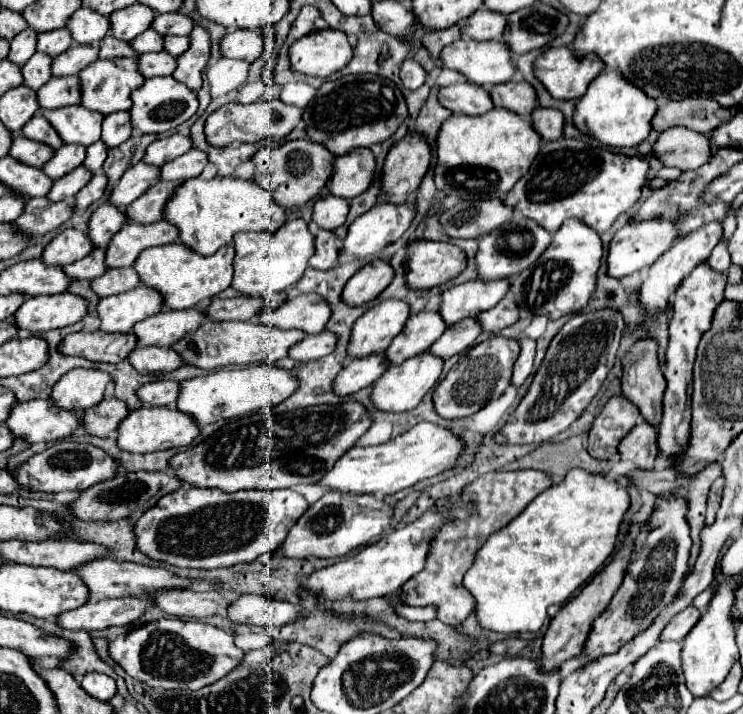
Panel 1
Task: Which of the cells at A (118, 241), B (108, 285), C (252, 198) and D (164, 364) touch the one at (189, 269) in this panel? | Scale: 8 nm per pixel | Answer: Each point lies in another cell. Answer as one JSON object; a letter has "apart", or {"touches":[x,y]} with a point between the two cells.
{"A":{"touches":[151,247]},"B":{"touches":[137,274]},"C":{"touches":[202,254]},"D":"apart"}

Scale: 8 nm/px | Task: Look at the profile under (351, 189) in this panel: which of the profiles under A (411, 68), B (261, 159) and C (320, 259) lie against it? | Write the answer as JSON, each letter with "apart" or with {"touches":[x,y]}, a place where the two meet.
{"A":"apart","B":{"touches":[330,174]},"C":"apart"}

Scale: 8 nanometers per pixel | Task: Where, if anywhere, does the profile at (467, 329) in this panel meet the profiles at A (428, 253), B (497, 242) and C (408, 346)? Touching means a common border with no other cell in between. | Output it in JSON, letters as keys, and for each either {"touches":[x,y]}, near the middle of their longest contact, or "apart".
{"A":"apart","B":"apart","C":{"touches":[436,338]}}

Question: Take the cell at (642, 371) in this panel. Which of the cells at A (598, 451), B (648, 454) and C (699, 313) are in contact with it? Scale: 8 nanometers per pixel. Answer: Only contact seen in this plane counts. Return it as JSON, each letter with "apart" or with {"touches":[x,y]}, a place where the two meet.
{"A":{"touches":[632,403]},"B":{"touches":[648,422]},"C":{"touches":[663,395]}}

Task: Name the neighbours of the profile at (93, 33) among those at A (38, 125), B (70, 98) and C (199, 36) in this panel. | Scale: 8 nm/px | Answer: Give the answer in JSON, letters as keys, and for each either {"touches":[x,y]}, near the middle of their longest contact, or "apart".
{"A":"apart","B":"apart","C":"apart"}

